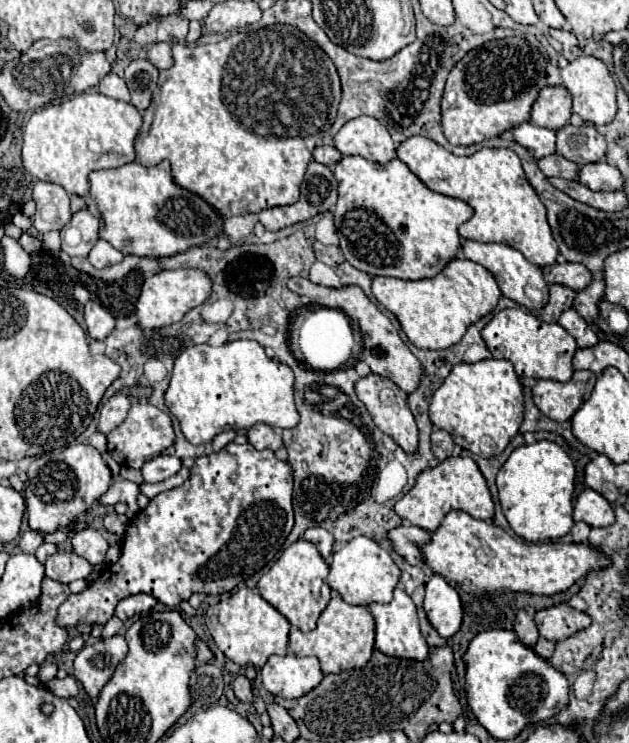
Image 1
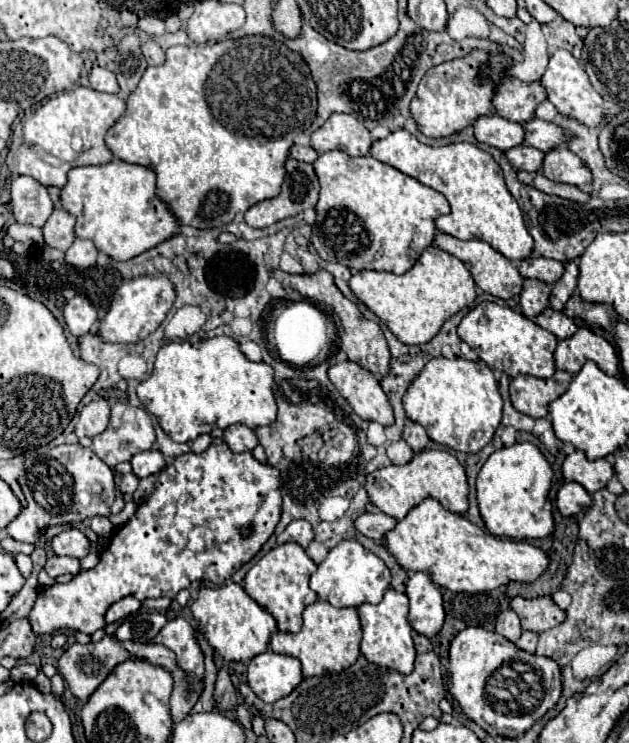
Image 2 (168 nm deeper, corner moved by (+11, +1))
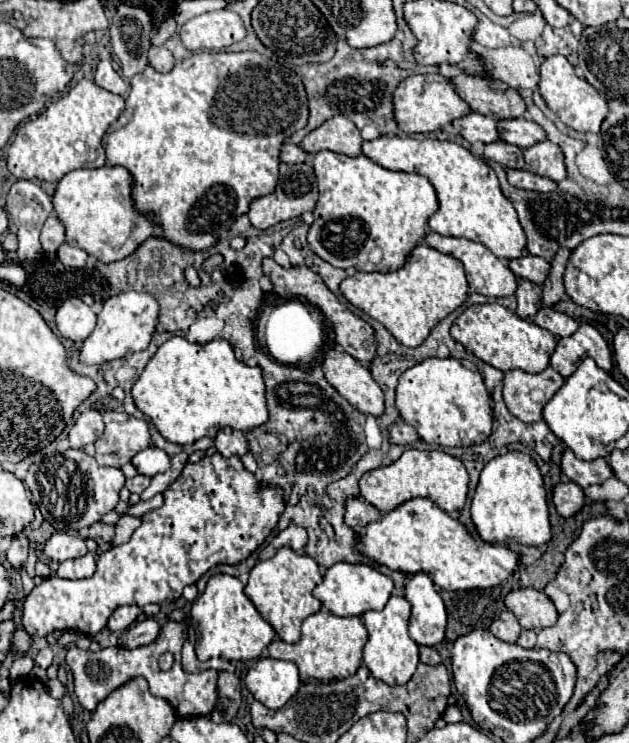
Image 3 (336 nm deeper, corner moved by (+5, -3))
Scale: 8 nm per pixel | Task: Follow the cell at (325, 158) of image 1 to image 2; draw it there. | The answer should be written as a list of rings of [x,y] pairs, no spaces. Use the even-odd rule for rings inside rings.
[[[292,146],[290,148],[290,158],[312,164],[318,158],[318,152],[314,148],[310,148],[310,146]]]

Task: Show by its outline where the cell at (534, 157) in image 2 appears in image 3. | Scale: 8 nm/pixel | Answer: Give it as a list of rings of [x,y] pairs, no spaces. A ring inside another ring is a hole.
[[[506,142],[488,144],[484,156],[500,162],[504,168],[524,168],[524,150]]]

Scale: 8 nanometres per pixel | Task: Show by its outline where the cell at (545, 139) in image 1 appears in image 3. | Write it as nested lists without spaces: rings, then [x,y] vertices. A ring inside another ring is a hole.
[[[472,112],[470,116],[458,118],[452,122],[452,126],[468,140],[468,142],[498,142],[500,138],[500,130],[498,130],[498,122],[494,118],[482,116],[478,112]]]

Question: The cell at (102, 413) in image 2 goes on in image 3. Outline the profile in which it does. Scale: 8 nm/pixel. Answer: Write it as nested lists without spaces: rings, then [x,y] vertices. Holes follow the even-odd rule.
[[[86,410],[80,414],[80,418],[76,420],[76,424],[72,426],[68,440],[70,440],[70,448],[84,448],[86,444],[96,442],[96,438],[104,432],[104,420],[102,414],[98,410]]]

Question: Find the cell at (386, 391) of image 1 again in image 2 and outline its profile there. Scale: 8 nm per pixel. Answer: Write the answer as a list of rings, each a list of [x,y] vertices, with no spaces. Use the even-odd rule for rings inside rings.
[[[346,360],[332,364],[328,368],[328,378],[362,420],[374,420],[382,426],[394,424],[388,396],[372,372]]]

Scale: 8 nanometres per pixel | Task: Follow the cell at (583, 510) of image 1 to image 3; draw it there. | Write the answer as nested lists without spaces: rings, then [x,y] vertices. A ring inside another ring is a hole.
[[[568,482],[568,484],[558,484],[552,494],[552,502],[558,510],[560,516],[570,518],[574,516],[582,506],[584,506],[584,492],[578,484]]]

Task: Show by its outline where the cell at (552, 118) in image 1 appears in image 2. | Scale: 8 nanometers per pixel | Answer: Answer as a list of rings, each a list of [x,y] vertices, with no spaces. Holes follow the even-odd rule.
[[[506,76],[496,86],[496,96],[492,98],[492,110],[512,122],[528,122],[534,118],[534,108],[546,100],[546,92],[540,82],[520,82]]]

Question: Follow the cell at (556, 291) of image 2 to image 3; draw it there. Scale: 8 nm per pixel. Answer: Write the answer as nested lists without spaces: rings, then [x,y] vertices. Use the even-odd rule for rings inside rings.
[[[562,248],[562,252],[558,252],[558,256],[554,256],[552,260],[550,276],[546,278],[542,288],[542,302],[546,306],[554,306],[564,296],[564,270],[566,270],[568,258],[570,258],[570,250]]]

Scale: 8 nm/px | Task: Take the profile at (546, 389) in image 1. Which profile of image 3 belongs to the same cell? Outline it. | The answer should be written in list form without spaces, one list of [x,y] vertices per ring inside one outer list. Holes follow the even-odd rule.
[[[552,366],[540,374],[512,370],[504,374],[504,402],[522,422],[540,422],[542,408],[564,382],[566,380]]]

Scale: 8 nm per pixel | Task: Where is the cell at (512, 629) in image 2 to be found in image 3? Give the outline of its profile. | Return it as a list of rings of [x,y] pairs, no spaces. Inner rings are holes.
[[[504,610],[504,612],[492,622],[490,632],[492,632],[496,638],[504,640],[504,642],[516,642],[518,636],[520,636],[520,632],[522,632],[522,626],[520,626],[518,618],[516,618],[510,610]]]

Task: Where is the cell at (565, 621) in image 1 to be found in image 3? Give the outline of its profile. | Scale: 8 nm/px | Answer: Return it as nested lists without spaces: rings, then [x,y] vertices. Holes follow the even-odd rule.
[[[524,588],[524,590],[512,590],[506,596],[506,608],[514,612],[520,626],[526,630],[544,630],[558,622],[558,612],[554,602],[538,590]]]

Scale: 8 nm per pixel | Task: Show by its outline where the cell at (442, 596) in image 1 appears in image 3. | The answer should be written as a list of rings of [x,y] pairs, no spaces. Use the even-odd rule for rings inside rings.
[[[418,572],[408,578],[406,600],[412,606],[410,636],[420,646],[436,646],[444,640],[446,608],[428,574]]]

